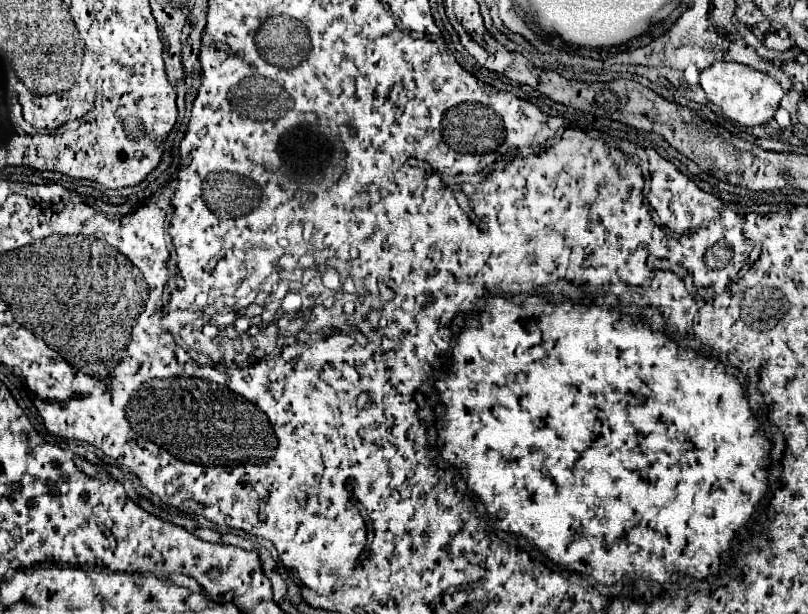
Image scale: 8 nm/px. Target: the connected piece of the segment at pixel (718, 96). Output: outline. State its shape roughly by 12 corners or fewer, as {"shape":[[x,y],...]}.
{"shape":[[738,62],[700,72],[712,104],[742,126],[766,124],[784,98]]}

